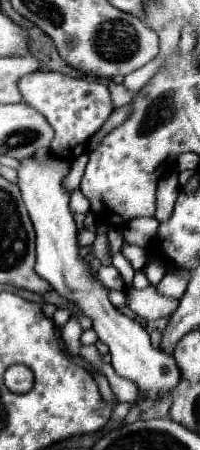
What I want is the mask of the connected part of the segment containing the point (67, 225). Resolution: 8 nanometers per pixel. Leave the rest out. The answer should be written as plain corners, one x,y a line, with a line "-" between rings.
31,158
21,160
19,188
37,232
35,272
43,280
47,280
63,300
67,300
69,304
73,304
93,320
93,330
97,332
99,340
103,340
109,346
111,364
115,372
123,378
133,380
139,386
139,390
145,392
145,396
161,398
163,394
171,392
181,378
181,372
177,372
177,362
171,354
165,354
153,348
145,328
137,320
121,314
111,304
109,288
105,288
105,284
97,278
89,262
81,258
77,224
69,210
69,196
61,186
61,180
67,172
69,172
69,166
61,160
51,160
45,164

